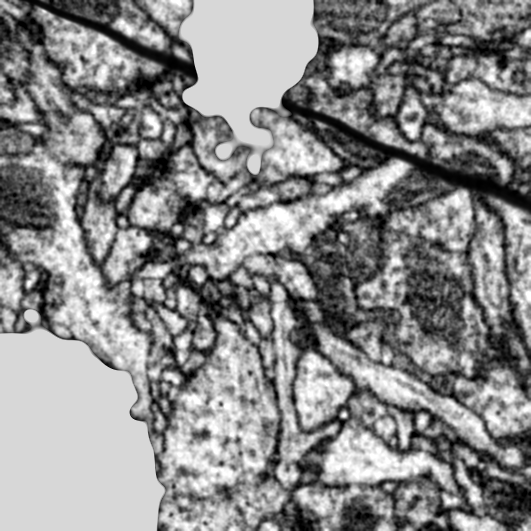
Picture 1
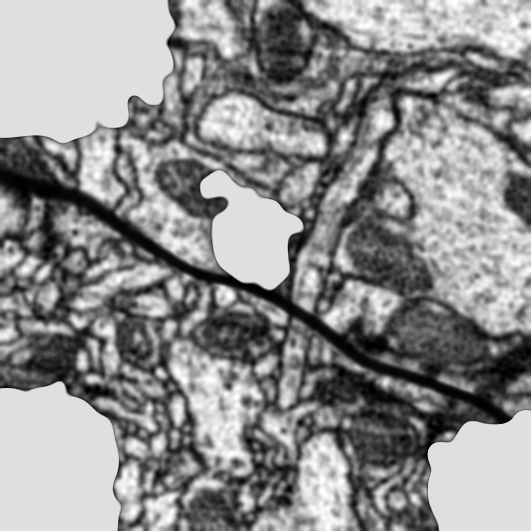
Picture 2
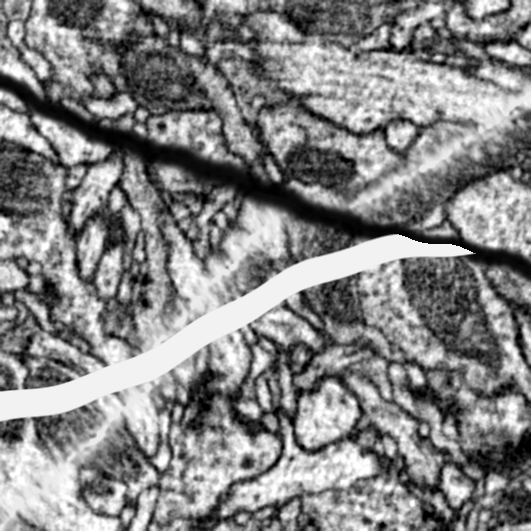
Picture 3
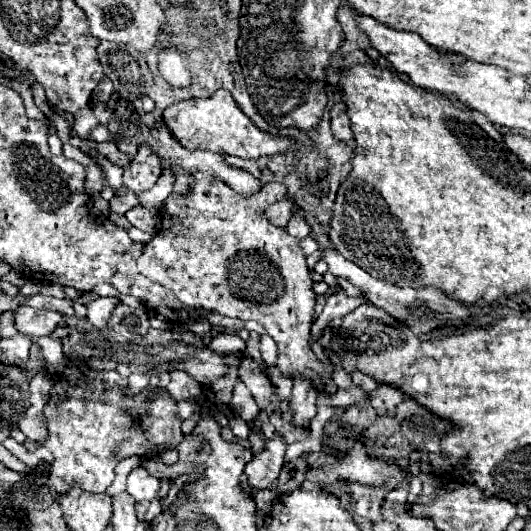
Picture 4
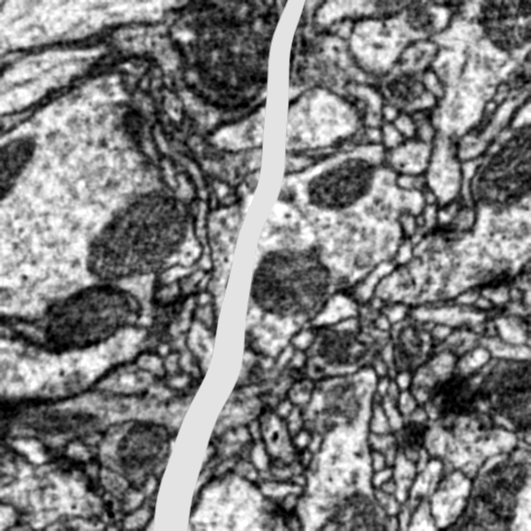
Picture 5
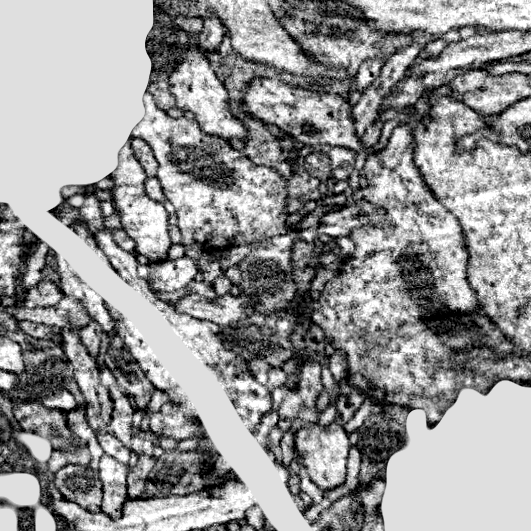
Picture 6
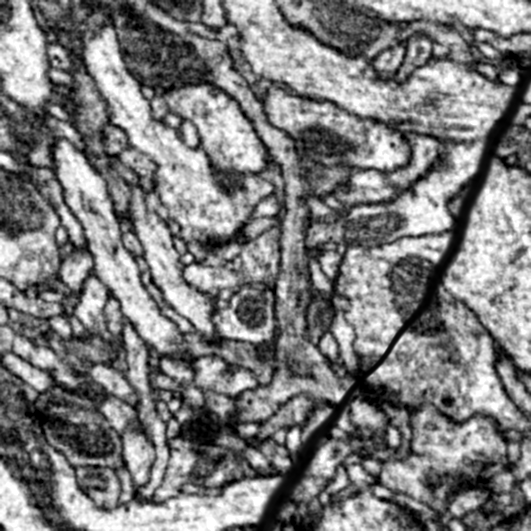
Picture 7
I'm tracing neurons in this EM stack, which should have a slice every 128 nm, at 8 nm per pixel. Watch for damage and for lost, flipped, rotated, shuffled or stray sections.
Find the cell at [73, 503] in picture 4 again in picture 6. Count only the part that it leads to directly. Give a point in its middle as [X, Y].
[82, 486]

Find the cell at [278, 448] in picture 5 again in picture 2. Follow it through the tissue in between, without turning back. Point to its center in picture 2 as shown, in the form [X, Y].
[312, 264]

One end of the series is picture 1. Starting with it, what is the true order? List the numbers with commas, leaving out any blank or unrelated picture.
1, 3, 7, 6, 2, 5, 4

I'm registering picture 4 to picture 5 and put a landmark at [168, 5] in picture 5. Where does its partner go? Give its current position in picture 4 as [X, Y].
[340, 10]

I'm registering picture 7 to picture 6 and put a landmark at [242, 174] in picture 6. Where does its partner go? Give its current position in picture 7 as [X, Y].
[240, 184]

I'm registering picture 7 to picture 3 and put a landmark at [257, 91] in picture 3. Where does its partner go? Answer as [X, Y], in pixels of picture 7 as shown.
[279, 77]

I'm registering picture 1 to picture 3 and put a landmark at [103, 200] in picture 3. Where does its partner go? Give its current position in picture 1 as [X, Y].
[106, 217]

